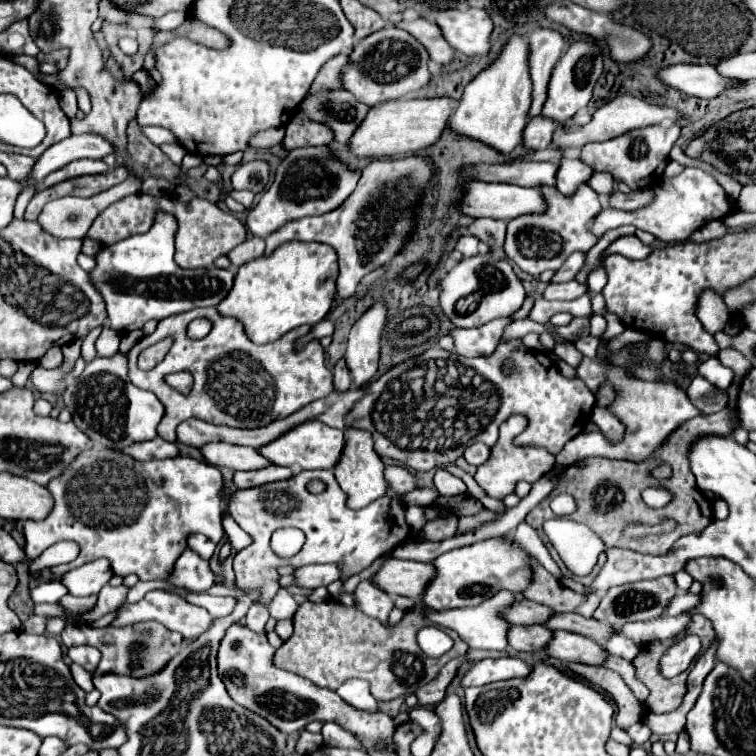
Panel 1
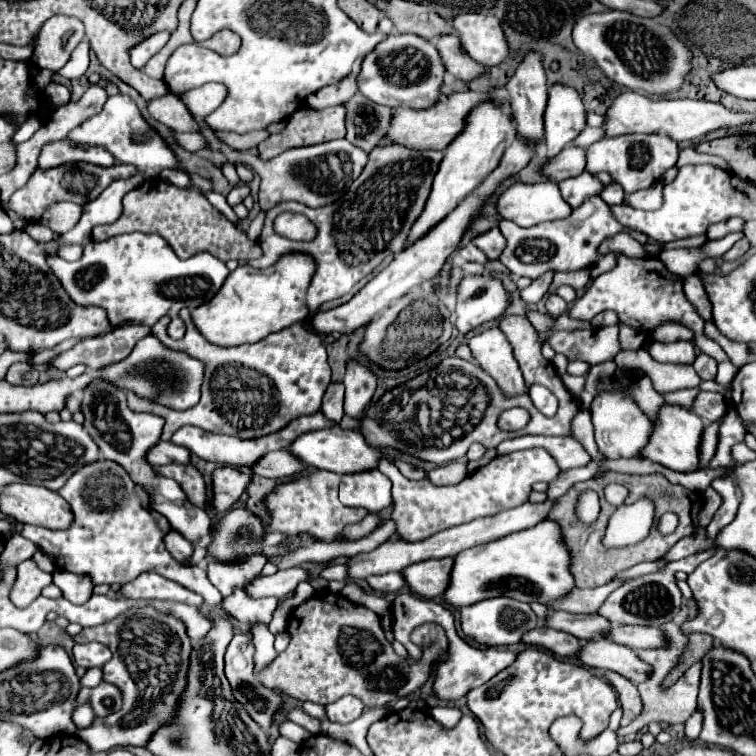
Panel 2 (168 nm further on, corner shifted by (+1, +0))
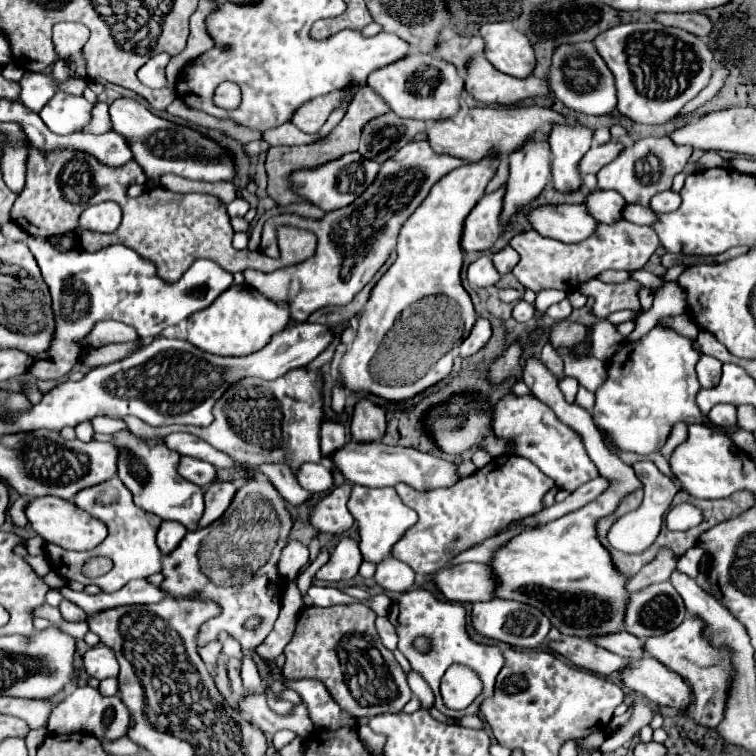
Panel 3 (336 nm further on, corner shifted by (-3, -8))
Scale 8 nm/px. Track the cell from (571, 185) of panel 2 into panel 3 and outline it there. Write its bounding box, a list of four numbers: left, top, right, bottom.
[584,190,626,224]

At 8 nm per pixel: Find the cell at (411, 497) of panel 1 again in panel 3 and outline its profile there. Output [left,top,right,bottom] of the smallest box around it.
[328,440,458,490]

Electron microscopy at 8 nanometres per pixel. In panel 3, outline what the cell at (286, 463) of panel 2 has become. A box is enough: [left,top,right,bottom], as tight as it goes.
[296,464,332,494]

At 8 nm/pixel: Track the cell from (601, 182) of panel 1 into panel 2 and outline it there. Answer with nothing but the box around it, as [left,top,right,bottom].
[600,184,624,206]

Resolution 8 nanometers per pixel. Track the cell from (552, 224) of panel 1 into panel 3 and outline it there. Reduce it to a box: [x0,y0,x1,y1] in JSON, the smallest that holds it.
[510,220,658,294]

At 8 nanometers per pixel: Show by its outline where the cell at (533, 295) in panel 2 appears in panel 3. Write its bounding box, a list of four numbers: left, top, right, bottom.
[512,300,534,322]

